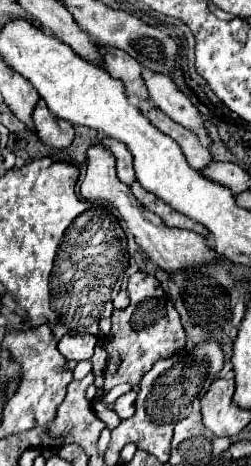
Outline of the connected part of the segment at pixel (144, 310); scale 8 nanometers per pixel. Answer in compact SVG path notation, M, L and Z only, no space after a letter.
M133 273L127 281L127 291L131 297L129 307L113 309L111 313L111 337L107 339L107 369L105 369L105 385L103 395L109 393L119 383L139 385L143 373L151 369L151 365L163 357L171 357L175 349L185 347L185 329L181 325L179 313L175 311L169 295L163 291L159 281L147 273Z

